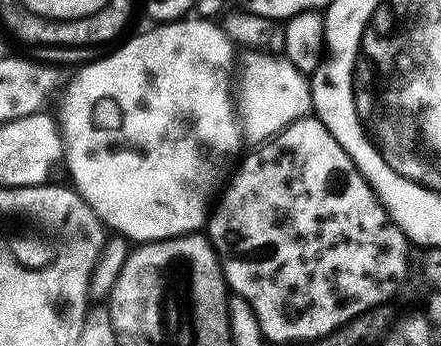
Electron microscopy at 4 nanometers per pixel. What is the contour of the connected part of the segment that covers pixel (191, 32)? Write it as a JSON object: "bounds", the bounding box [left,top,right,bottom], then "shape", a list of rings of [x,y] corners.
{"bounds":[57,16,241,244],"shape":[[[191,16],[186,20],[164,22],[154,28],[156,30],[147,30],[144,34],[129,39],[120,50],[115,50],[112,54],[107,54],[104,58],[81,67],[72,78],[70,75],[61,94],[63,107],[60,108],[59,114],[57,113],[65,149],[65,166],[68,166],[71,178],[75,181],[74,189],[91,205],[91,210],[95,215],[112,231],[118,232],[135,244],[162,242],[165,238],[177,238],[184,234],[202,231],[209,221],[217,195],[224,189],[236,165],[235,153],[239,150],[239,144],[241,145],[240,116],[237,113],[236,99],[233,97],[233,86],[231,90],[233,43],[224,33],[222,25],[198,16]]]}

